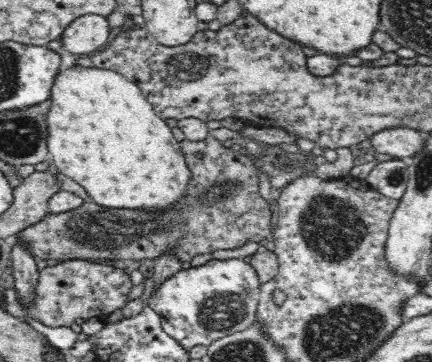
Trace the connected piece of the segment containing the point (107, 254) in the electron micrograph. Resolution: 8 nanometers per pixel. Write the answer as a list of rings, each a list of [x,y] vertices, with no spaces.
[[[214,137],[204,141],[179,142],[189,170],[189,179],[183,197],[166,208],[137,209],[100,206],[96,201],[83,202],[82,206],[60,215],[47,215],[42,222],[22,230],[17,235],[26,243],[26,247],[34,253],[35,258],[56,258],[68,260],[155,260],[164,254],[173,254],[180,262],[188,262],[198,254],[210,254],[214,250],[240,248],[250,240],[259,242],[263,238],[272,237],[270,233],[271,207],[260,195],[260,168],[252,161],[252,157],[234,152],[223,147]]]

